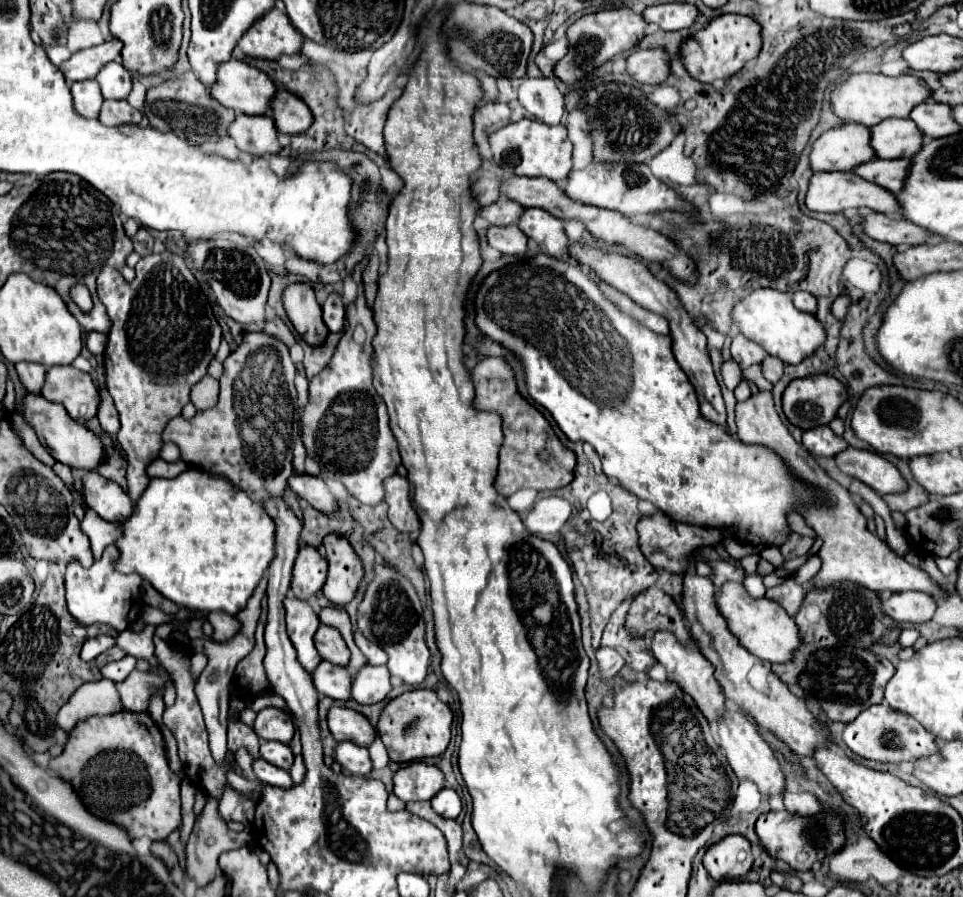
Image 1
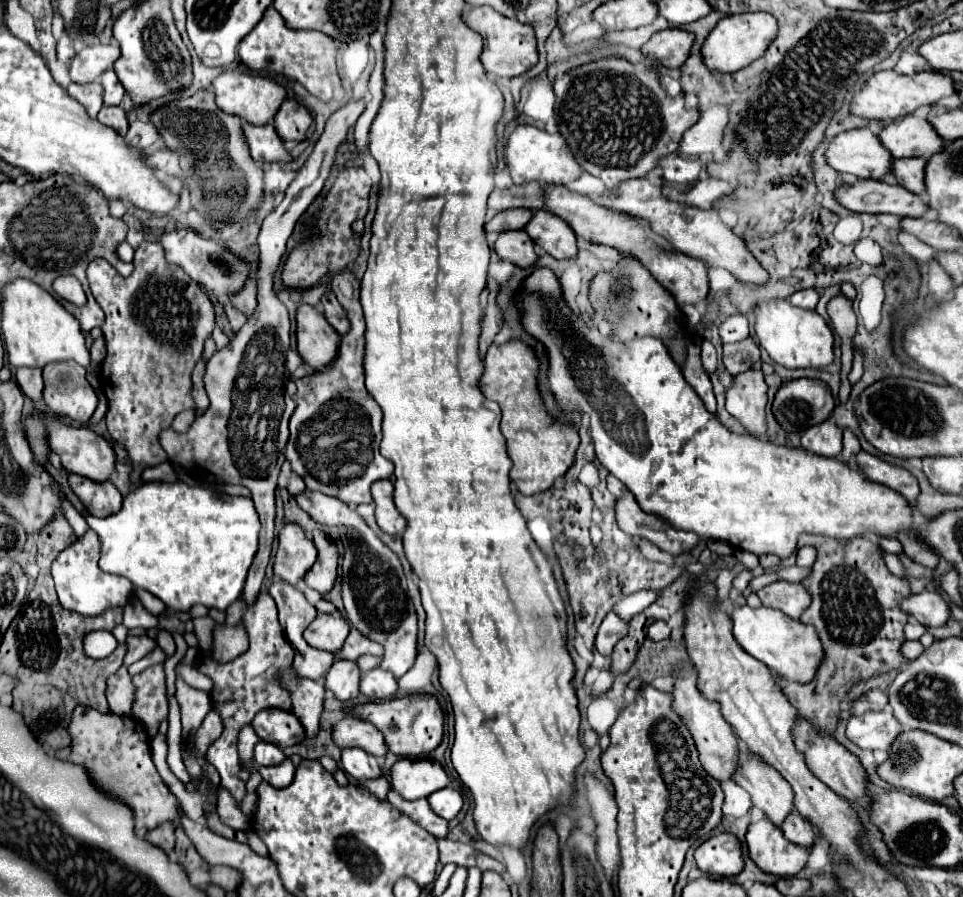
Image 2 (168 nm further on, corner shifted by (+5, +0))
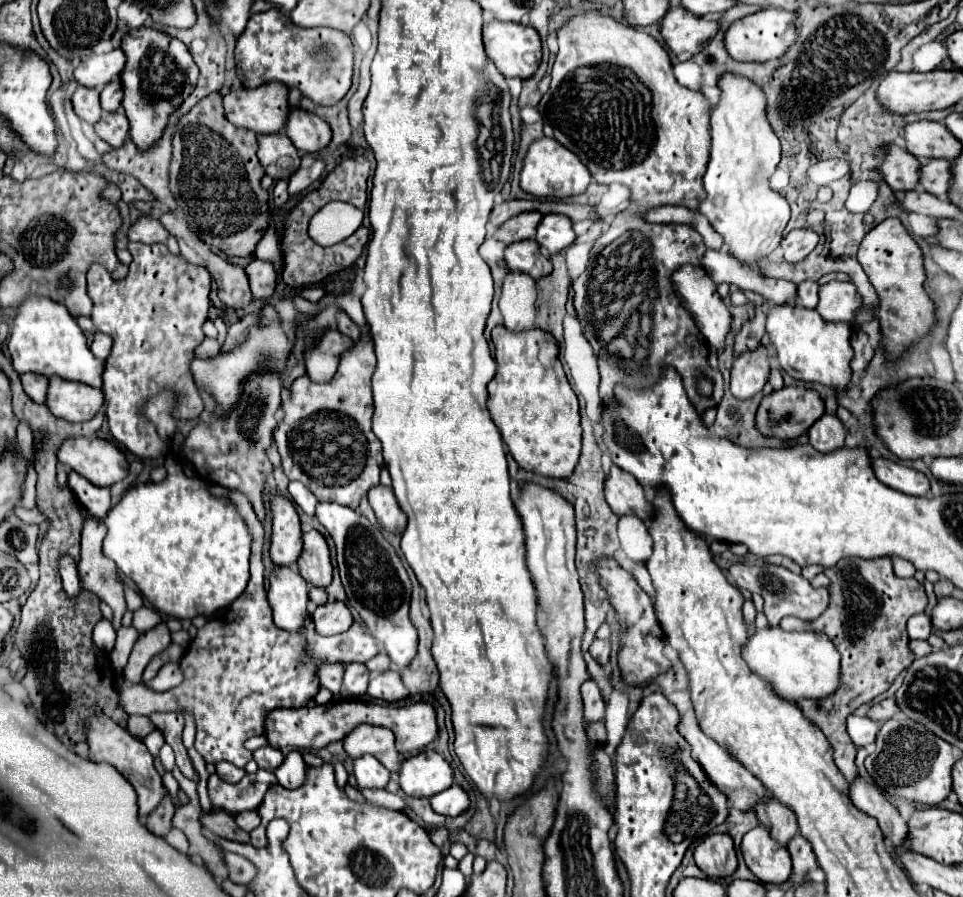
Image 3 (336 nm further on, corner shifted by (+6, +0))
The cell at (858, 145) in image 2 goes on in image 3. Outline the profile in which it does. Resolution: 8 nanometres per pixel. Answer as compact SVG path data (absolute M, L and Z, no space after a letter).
M896 144L886 146L886 160L878 166L892 190L914 190L920 182L920 160Z

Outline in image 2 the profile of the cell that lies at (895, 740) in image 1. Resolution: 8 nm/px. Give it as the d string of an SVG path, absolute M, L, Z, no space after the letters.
M891 710L851 716L847 724L847 738L863 750L891 750L901 732L903 728Z

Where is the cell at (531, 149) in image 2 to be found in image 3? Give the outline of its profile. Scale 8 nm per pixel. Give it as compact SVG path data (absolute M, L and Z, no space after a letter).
M540 138L530 144L528 154L524 158L524 168L520 174L520 186L524 192L538 196L538 198L568 198L582 194L592 176L588 168L580 162L576 154L572 154L568 148L564 148L554 138Z

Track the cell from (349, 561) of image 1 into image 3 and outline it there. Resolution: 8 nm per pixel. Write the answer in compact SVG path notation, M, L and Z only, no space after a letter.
M310 530L302 534L302 554L298 558L300 576L318 588L326 588L332 582L332 560L326 538L318 530Z

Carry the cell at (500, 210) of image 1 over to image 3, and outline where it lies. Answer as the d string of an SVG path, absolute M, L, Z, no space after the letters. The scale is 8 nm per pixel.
M536 210L534 212L522 212L522 214L510 218L502 228L498 228L496 234L494 234L494 238L500 240L500 242L504 242L506 246L512 244L512 242L534 238L536 228L542 222L542 218L544 218L544 214L540 214Z

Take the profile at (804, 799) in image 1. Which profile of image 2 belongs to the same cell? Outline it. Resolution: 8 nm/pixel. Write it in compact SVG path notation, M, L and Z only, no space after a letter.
M793 810L785 822L781 824L781 830L785 834L787 840L791 840L793 844L799 844L799 846L813 846L813 826L807 818L803 818L797 810Z

